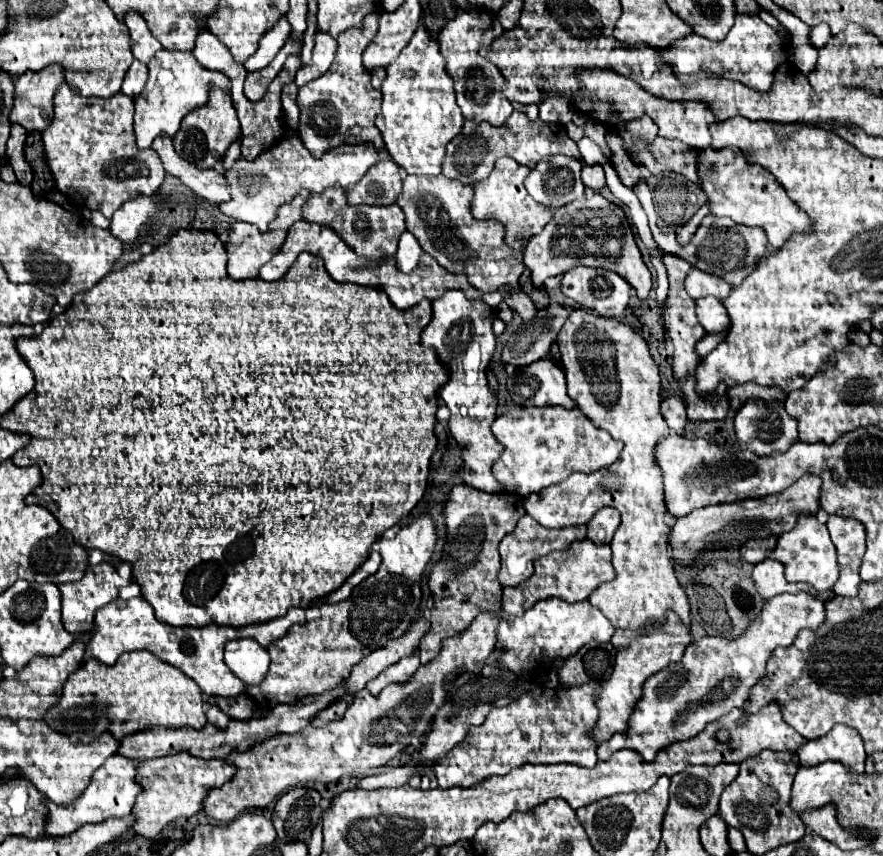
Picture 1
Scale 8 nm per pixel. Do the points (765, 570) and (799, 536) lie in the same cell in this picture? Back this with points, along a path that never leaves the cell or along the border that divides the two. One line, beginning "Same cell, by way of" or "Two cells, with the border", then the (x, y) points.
Two cells, with the border (771, 558), (777, 559), (785, 565), (785, 578), (790, 583), (806, 584), (807, 586), (809, 586), (811, 590)

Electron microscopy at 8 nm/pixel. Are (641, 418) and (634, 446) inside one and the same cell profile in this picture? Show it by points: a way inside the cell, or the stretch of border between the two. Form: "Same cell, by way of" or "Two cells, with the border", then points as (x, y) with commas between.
Same cell, by way of (635, 432)

